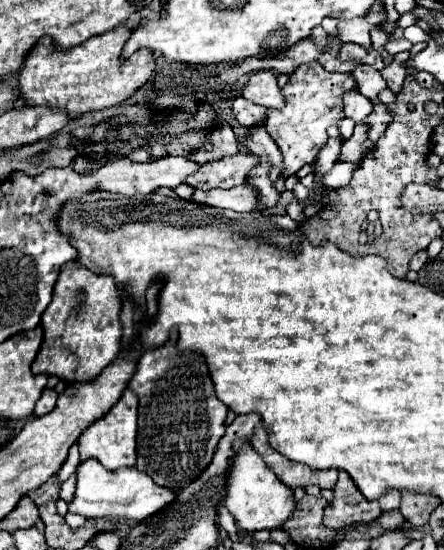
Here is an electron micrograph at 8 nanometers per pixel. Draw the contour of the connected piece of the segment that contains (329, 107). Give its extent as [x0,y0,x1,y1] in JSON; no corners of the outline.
[266,61,358,177]

